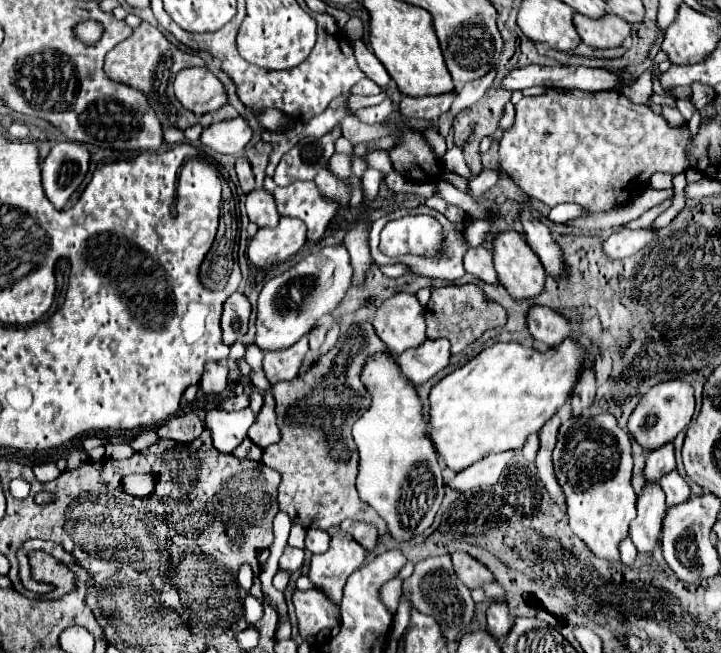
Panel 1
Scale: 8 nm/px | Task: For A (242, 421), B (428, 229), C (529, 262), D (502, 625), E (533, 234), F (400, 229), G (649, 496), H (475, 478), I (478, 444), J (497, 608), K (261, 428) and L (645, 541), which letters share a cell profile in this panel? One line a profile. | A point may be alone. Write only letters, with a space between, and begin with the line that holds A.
A
B F
C
D J
E
G L
H
I
K

